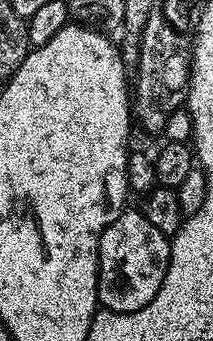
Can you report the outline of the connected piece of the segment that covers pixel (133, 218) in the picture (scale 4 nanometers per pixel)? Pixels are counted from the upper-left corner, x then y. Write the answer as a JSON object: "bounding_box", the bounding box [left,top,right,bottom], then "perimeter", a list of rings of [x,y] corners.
{"bounding_box":[98,209,170,314],"perimeter":[[[123,209],[98,241],[98,305],[101,309],[110,310],[114,314],[131,314],[144,304],[148,304],[160,292],[160,284],[164,284],[164,276],[170,270],[170,238],[159,228],[153,227],[141,212],[141,209]]]}

